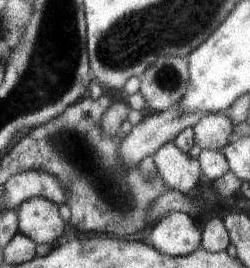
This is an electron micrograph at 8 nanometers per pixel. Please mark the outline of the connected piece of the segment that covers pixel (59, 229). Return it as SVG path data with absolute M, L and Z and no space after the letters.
M30 197L30 199L22 201L20 207L16 209L19 232L27 235L35 244L51 243L58 239L64 233L64 225L66 225L66 222L60 216L58 208L59 205L46 198Z

